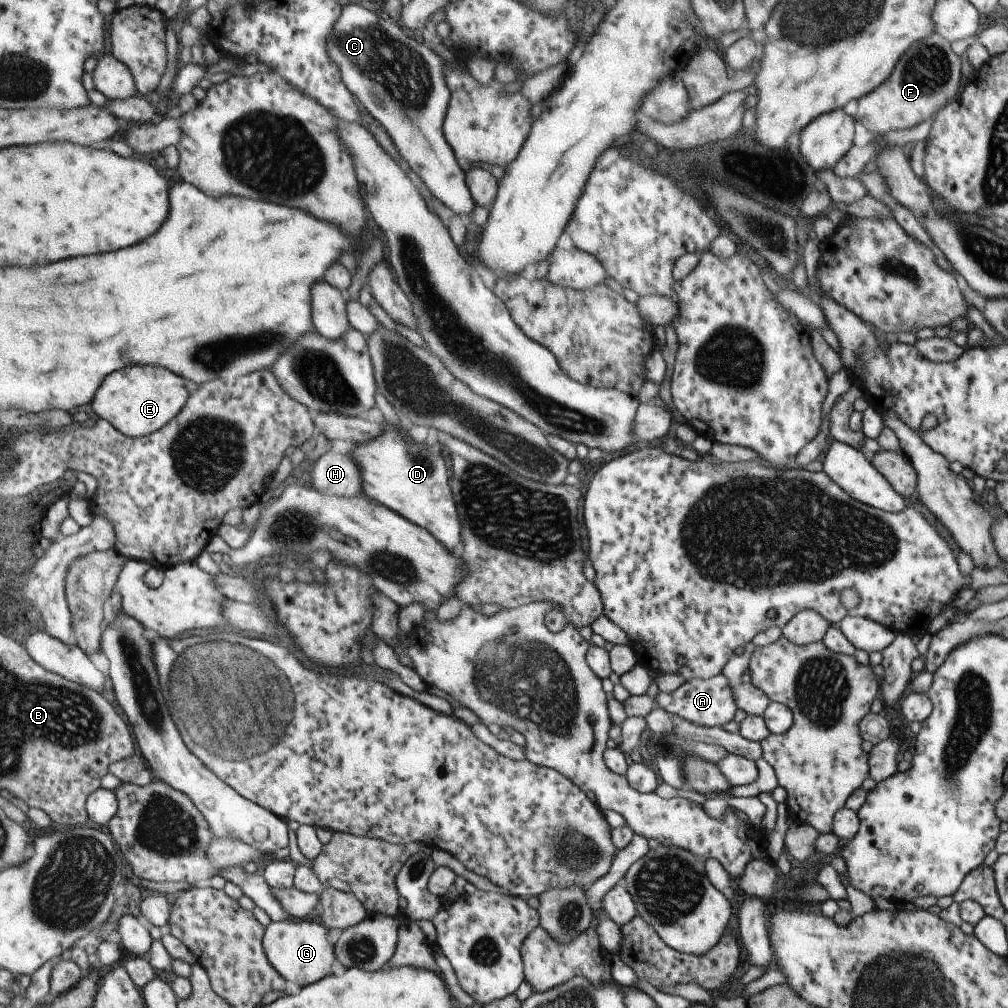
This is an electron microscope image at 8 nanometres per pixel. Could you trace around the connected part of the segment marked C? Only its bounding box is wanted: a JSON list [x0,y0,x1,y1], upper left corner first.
[325,2,474,219]

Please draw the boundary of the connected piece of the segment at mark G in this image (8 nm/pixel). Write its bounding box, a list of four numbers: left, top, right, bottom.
[265,918,335,986]

